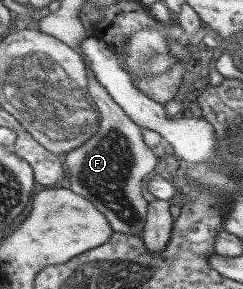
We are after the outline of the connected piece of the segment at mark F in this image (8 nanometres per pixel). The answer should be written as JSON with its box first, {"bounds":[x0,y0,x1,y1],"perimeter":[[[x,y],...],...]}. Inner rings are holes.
{"bounds":[63,60,161,237],"perimeter":[[[86,60],[86,68],[91,75],[91,95],[103,113],[103,119],[99,131],[82,148],[63,156],[70,188],[103,211],[110,218],[115,232],[143,237],[150,212],[150,205],[145,202],[143,179],[161,167],[161,154],[143,141],[143,128],[131,119],[130,114],[102,86],[95,71],[91,70],[89,60]]]}

